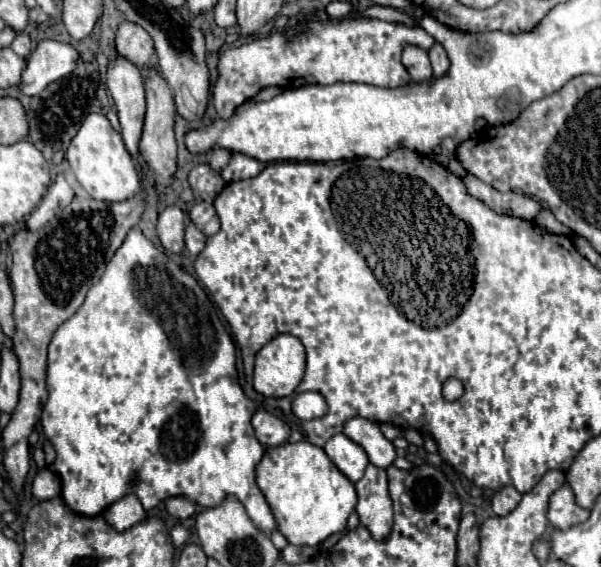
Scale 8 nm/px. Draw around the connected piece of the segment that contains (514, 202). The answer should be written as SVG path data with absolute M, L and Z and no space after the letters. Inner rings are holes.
M465 175L463 181L473 197L485 201L485 205L489 205L499 215L511 215L511 217L521 217L521 219L533 221L539 215L539 211L543 209L543 205L539 201L535 201L527 195L513 193L513 191L501 193L501 191L493 189L491 185L479 181L473 175Z

